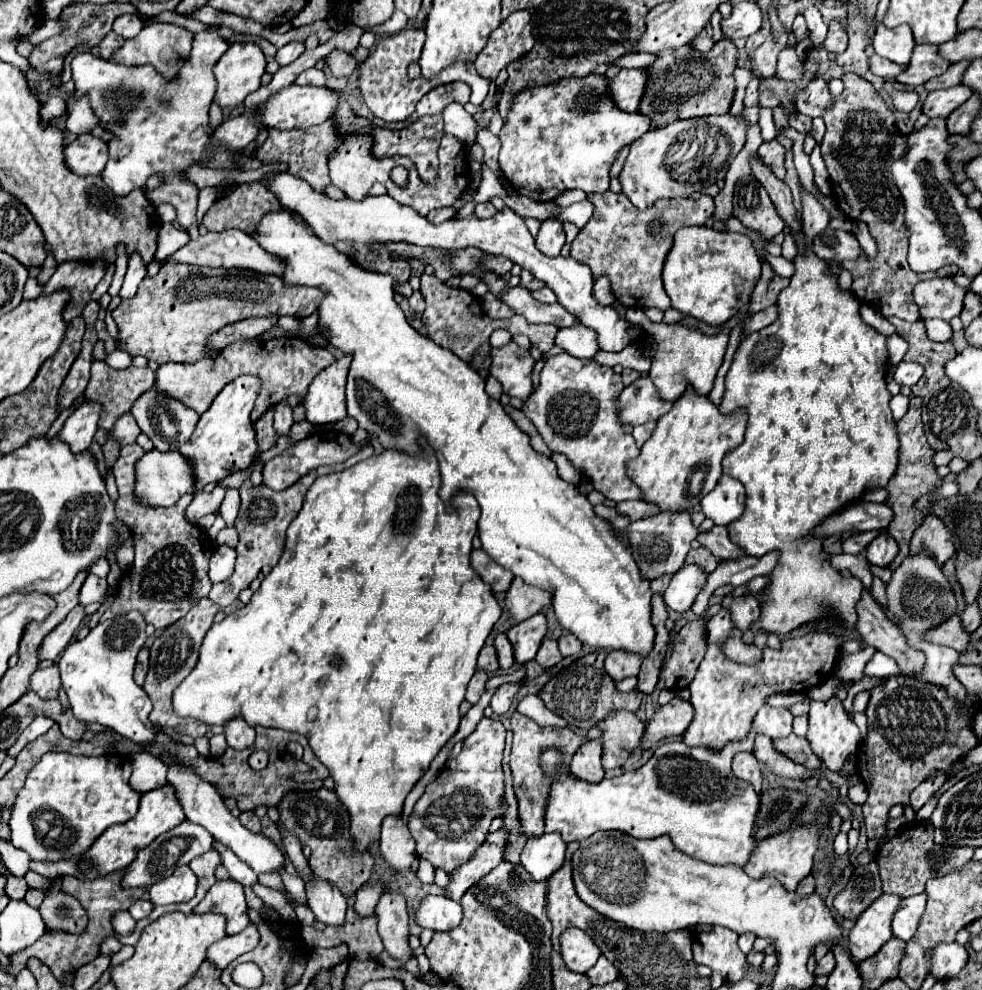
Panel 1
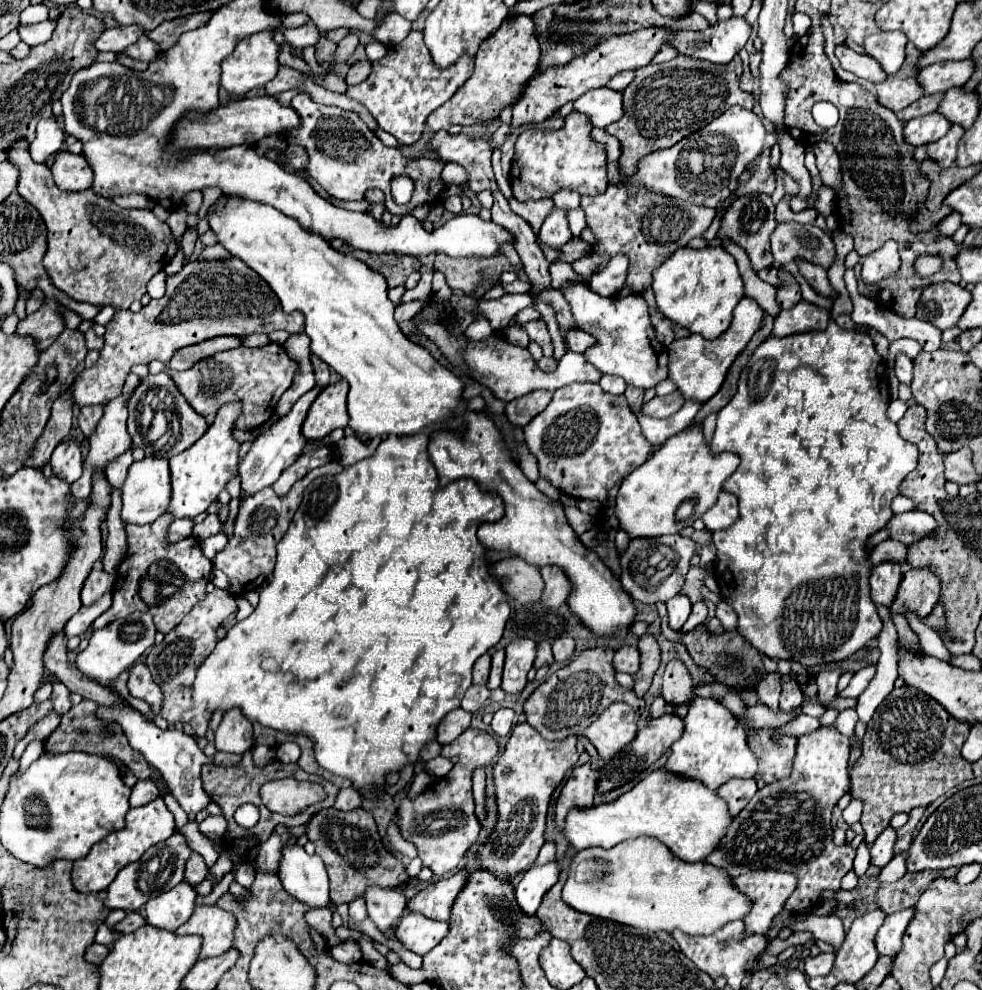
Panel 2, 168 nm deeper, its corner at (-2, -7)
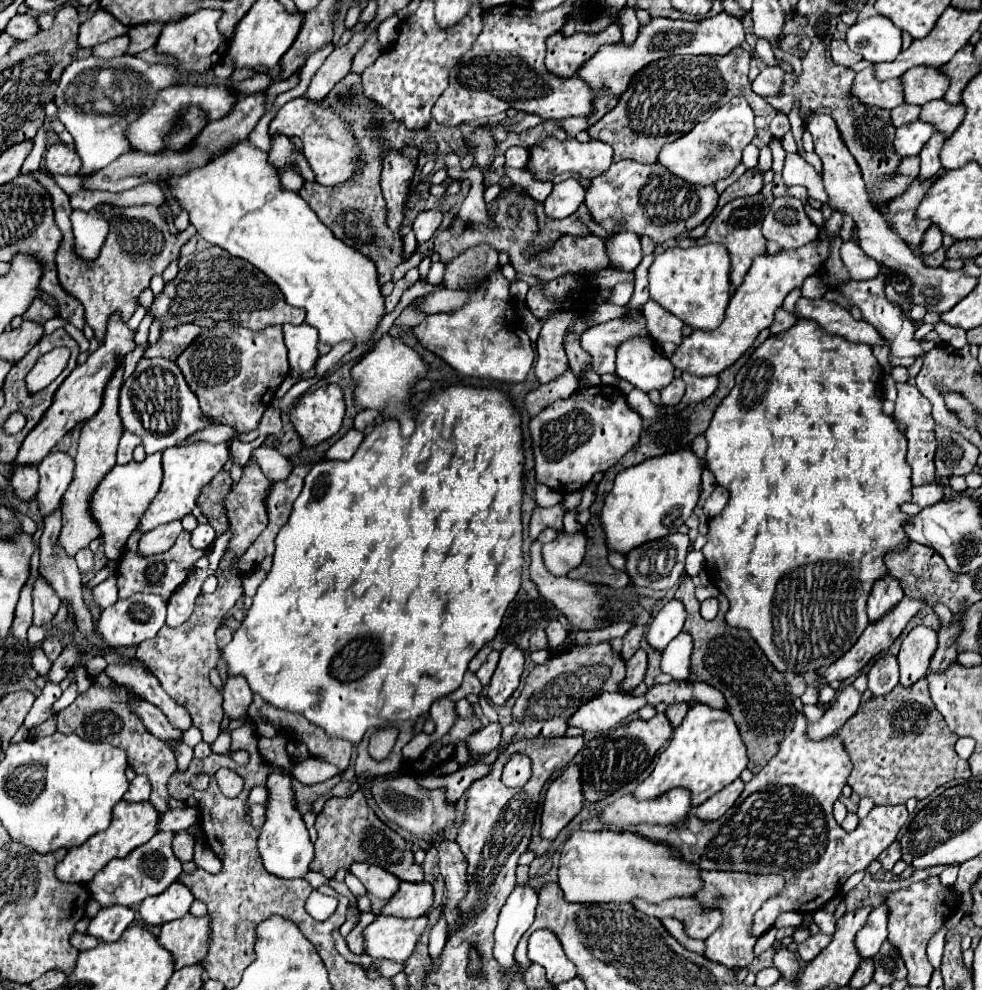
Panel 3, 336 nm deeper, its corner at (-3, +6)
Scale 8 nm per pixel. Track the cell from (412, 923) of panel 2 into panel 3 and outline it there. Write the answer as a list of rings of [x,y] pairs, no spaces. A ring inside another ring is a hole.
[[[376,915],[376,919],[364,929],[366,953],[374,959],[406,961],[420,943],[426,927],[428,917],[404,919],[394,915]]]

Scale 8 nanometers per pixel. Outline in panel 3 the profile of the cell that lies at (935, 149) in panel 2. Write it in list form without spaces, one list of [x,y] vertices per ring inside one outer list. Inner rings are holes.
[[[936,131],[930,141],[922,147],[920,151],[920,159],[922,159],[922,165],[920,165],[920,179],[928,179],[928,177],[934,177],[940,173],[942,169],[942,163],[940,163],[940,149],[944,145],[944,133]]]

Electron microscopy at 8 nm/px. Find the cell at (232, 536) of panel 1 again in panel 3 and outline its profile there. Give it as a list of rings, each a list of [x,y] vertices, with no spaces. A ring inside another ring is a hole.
[[[198,525],[194,531],[192,531],[192,545],[196,545],[198,549],[208,549],[208,545],[212,545],[212,541],[216,539],[216,531],[212,525]]]

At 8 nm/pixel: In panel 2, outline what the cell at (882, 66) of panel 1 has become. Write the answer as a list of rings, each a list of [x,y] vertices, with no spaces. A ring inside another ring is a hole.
[[[845,44],[835,48],[835,56],[839,58],[839,62],[845,70],[853,72],[859,78],[865,78],[875,84],[883,82],[887,78],[887,74],[874,58],[865,56],[865,54],[857,54],[851,48],[847,48]]]

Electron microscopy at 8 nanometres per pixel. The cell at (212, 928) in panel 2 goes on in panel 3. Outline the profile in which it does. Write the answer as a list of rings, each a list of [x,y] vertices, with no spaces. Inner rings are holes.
[[[184,915],[176,921],[164,923],[160,931],[160,943],[176,957],[176,969],[202,961],[212,945],[212,919],[210,915],[194,917]]]

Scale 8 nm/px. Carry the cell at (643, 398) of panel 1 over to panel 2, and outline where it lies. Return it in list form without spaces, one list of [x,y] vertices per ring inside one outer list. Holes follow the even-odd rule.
[[[679,390],[667,394],[667,396],[655,396],[651,402],[647,402],[643,406],[643,412],[655,418],[667,418],[671,414],[675,414],[681,406],[683,406],[683,396],[679,394]]]

